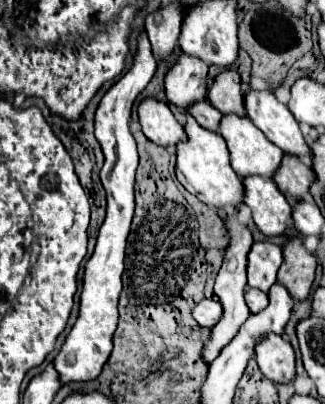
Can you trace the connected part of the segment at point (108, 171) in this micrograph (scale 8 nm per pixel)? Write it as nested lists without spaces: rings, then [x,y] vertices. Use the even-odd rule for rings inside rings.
[[[146,32],[138,34],[138,50],[134,54],[134,62],[128,68],[128,72],[102,96],[98,110],[96,110],[96,138],[102,146],[102,152],[106,156],[104,168],[100,172],[106,196],[108,196],[108,208],[106,208],[106,220],[100,226],[98,242],[94,248],[94,254],[86,262],[84,268],[84,280],[82,280],[82,294],[80,294],[80,314],[76,324],[72,326],[62,350],[54,358],[54,370],[58,372],[60,386],[70,382],[90,382],[106,364],[110,352],[112,352],[112,336],[118,324],[118,298],[122,292],[122,272],[124,272],[124,248],[126,238],[130,232],[130,220],[134,212],[134,172],[138,166],[138,150],[136,140],[130,134],[128,120],[132,112],[132,104],[136,96],[146,88],[150,78],[154,76],[156,60],[152,56],[152,46],[146,36]],[[74,352],[76,360],[74,364],[66,362],[66,356]]]

